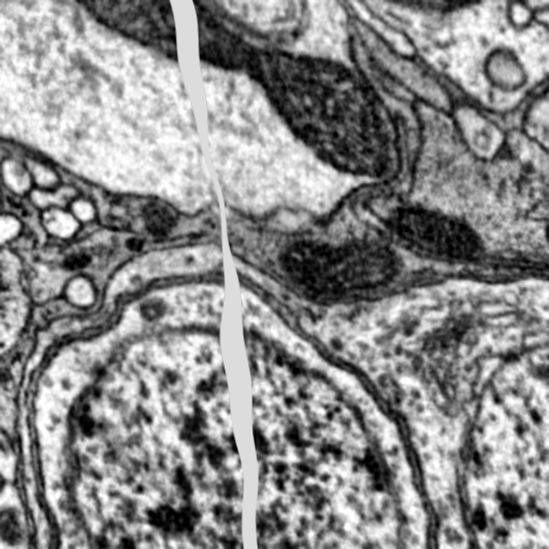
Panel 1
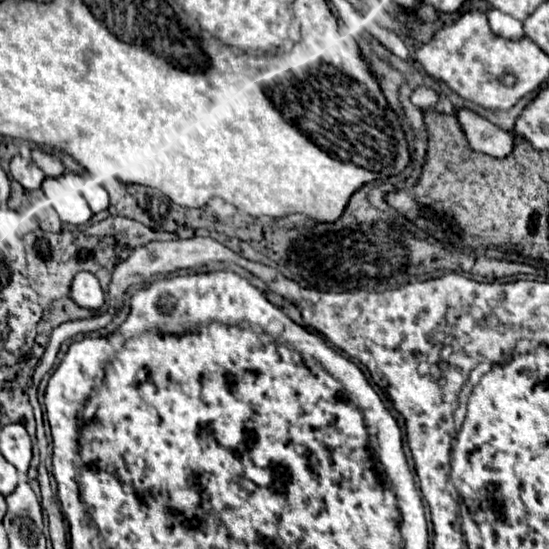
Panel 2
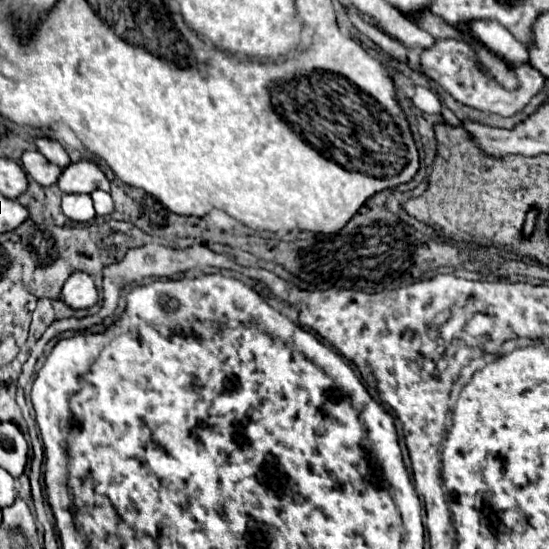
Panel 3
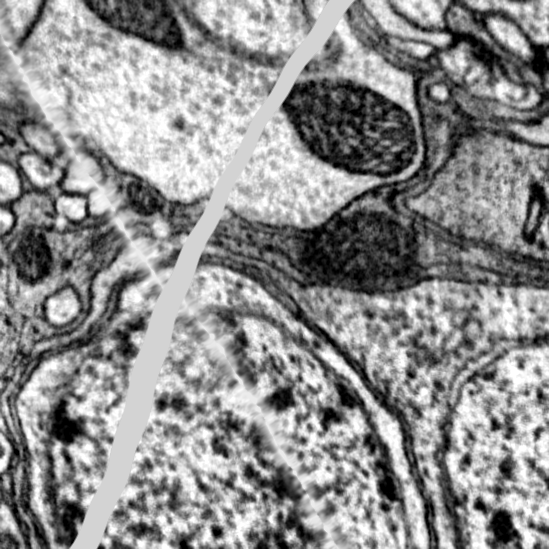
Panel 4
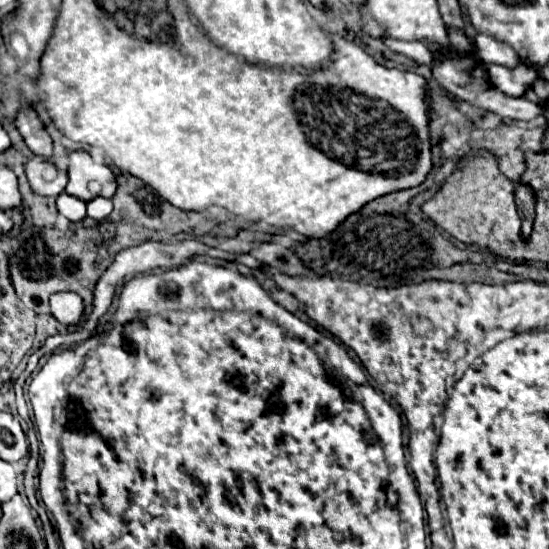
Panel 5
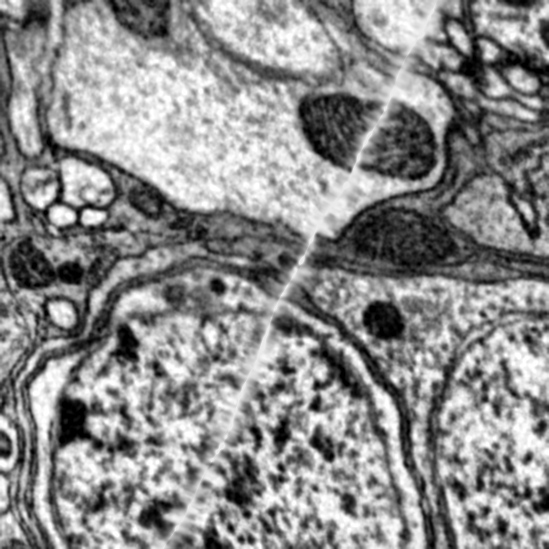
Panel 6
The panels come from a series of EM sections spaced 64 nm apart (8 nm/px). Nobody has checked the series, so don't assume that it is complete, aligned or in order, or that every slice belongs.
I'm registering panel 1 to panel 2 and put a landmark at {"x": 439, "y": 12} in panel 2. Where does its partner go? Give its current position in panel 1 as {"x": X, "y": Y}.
{"x": 450, "y": 7}

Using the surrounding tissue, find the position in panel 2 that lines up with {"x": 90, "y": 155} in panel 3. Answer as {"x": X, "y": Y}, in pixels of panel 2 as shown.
{"x": 82, "y": 160}

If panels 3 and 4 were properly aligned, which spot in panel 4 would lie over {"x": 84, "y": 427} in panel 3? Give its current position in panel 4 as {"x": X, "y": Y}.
{"x": 72, "y": 433}

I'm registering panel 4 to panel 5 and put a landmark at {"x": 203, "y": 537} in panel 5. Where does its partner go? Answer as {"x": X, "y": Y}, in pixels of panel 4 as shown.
{"x": 215, "y": 545}

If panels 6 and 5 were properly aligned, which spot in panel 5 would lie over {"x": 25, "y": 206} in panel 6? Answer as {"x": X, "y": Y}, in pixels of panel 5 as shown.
{"x": 36, "y": 196}

